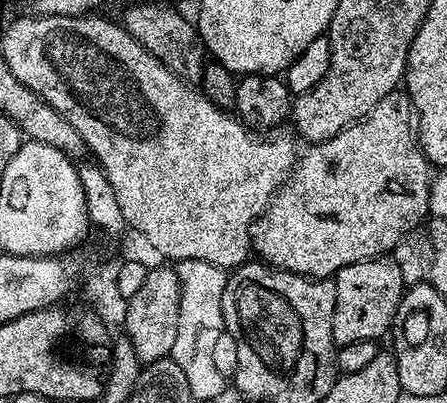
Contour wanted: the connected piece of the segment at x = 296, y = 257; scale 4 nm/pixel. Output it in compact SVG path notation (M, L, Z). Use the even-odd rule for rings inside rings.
M394 92L383 96L379 104L370 114L360 122L354 122L343 132L331 136L331 140L314 142L308 147L309 151L302 153L298 157L296 166L293 167L292 174L285 180L284 186L273 195L273 201L269 207L261 213L261 217L253 223L253 233L251 235L251 250L260 261L277 266L280 270L286 270L292 274L301 274L304 278L333 278L343 268L347 268L356 262L365 262L368 258L380 258L396 250L397 245L407 237L410 232L421 222L424 222L429 214L429 183L431 181L431 163L421 151L421 143L415 133L415 115L413 113L413 103L409 101L408 94L404 92Z

